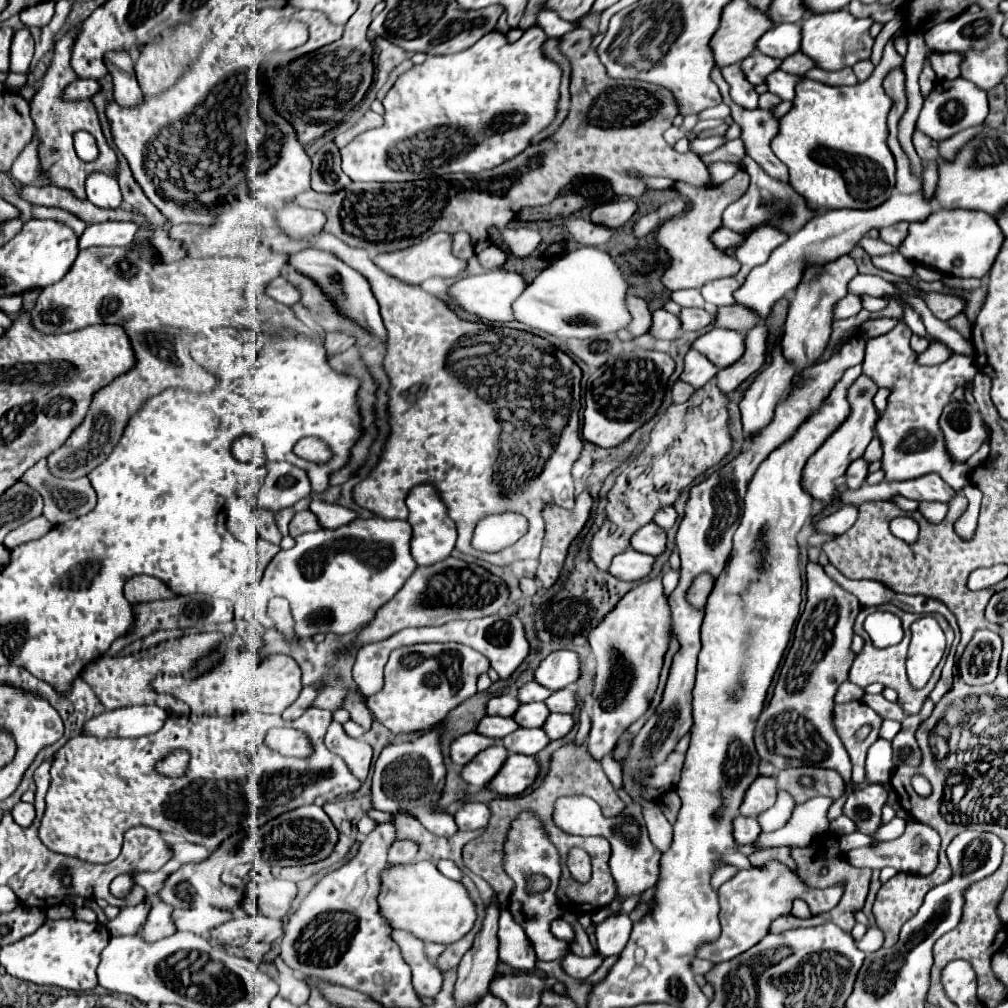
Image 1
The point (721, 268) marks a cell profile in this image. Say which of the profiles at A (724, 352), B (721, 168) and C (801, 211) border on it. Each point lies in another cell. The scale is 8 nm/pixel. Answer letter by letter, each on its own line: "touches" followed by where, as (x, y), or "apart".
A: apart
B: touches (726, 179)
C: touches (740, 196)

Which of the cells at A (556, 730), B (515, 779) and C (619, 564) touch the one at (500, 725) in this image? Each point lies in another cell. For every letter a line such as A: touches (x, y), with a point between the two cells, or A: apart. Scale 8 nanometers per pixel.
A: apart
B: apart
C: apart

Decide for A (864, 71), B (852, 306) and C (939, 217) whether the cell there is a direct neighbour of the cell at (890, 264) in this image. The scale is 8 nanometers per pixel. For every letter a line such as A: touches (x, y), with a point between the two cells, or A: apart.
A: apart
B: apart
C: touches (906, 257)

